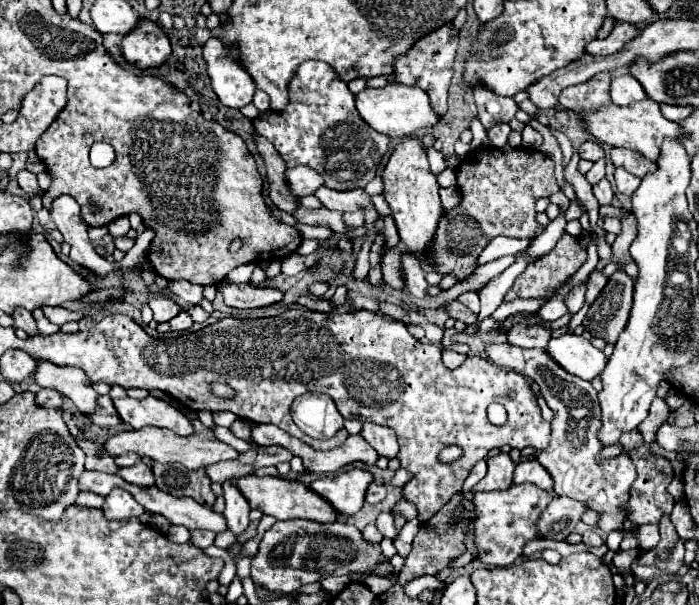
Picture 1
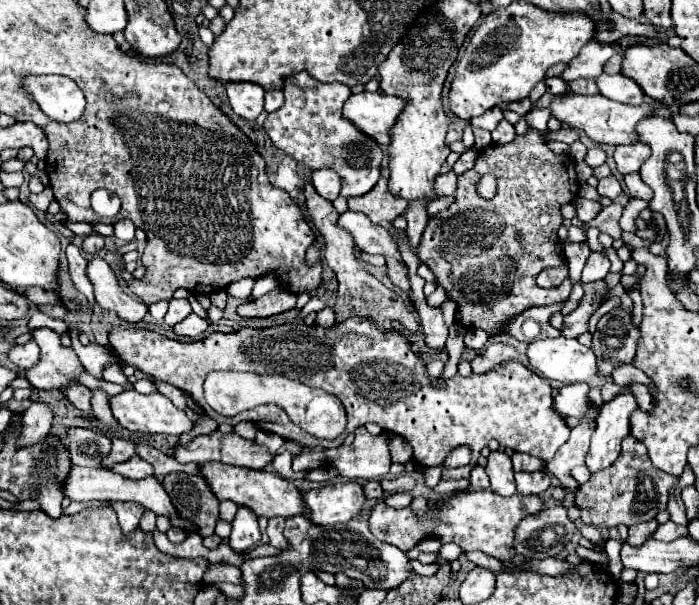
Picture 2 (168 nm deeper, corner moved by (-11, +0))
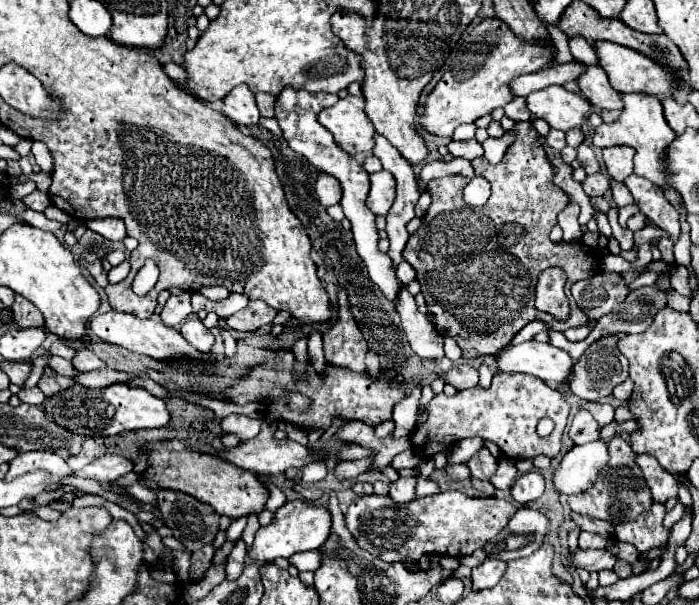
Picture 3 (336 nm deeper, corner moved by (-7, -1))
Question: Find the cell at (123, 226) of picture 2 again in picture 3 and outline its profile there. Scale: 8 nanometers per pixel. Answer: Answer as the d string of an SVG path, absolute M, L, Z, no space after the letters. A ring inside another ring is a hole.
M92 219L86 221L86 227L108 241L122 241L126 237L126 227L122 219Z

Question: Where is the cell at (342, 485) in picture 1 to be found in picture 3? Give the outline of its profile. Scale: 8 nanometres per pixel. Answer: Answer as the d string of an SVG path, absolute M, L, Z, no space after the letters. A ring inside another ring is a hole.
M288 501L274 513L274 519L270 525L260 527L256 531L248 557L258 563L272 563L278 557L290 559L294 553L300 553L300 551L316 551L330 535L330 525L332 525L330 513L324 507L308 505L306 501Z

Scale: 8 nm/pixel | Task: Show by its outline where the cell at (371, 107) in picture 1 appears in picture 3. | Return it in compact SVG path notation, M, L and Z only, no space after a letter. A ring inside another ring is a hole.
M348 95L336 105L318 113L318 123L326 127L334 143L348 155L366 153L372 149L372 127L364 113L364 97Z

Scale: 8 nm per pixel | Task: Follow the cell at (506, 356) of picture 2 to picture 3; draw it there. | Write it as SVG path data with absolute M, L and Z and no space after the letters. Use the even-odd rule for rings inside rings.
M464 361L458 363L458 365L454 365L448 371L442 371L440 377L444 379L444 383L454 385L458 391L472 389L472 387L478 385L478 371L474 367L470 367L468 363L464 363Z

